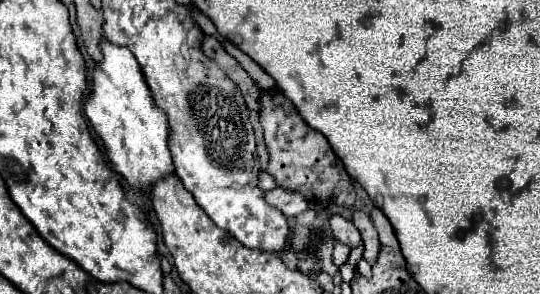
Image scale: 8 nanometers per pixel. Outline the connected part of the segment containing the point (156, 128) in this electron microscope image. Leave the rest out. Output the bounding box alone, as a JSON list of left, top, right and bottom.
[84,41,174,191]

